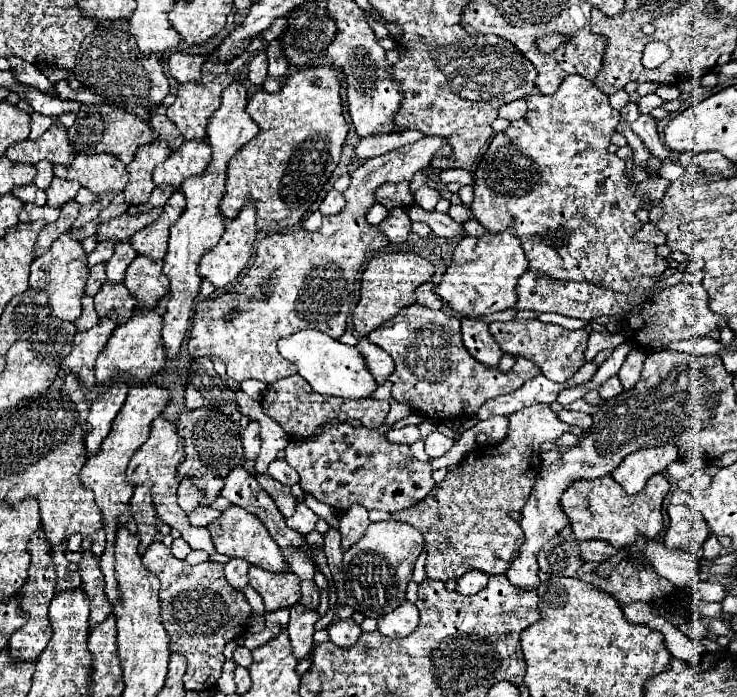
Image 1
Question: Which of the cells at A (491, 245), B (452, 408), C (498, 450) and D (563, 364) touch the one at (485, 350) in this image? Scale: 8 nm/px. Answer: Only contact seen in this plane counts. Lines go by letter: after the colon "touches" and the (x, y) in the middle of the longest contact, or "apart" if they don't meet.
A: touches (473, 318)
B: touches (469, 352)
C: apart
D: touches (494, 339)

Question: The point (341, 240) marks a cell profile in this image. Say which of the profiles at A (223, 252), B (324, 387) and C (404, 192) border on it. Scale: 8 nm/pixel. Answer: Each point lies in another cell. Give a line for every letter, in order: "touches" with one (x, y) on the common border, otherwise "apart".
A: touches (243, 270)
B: touches (296, 333)
C: touches (385, 182)

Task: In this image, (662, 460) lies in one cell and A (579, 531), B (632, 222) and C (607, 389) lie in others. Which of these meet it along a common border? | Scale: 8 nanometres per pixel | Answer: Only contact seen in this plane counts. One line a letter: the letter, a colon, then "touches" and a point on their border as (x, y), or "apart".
A: touches (639, 490)
B: apart
C: apart

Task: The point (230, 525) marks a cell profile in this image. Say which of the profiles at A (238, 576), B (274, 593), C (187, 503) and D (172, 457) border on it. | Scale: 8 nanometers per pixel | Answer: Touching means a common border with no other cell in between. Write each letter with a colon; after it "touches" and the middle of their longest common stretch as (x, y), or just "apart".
A: touches (243, 559)
B: touches (267, 570)
C: apart
D: touches (211, 538)

